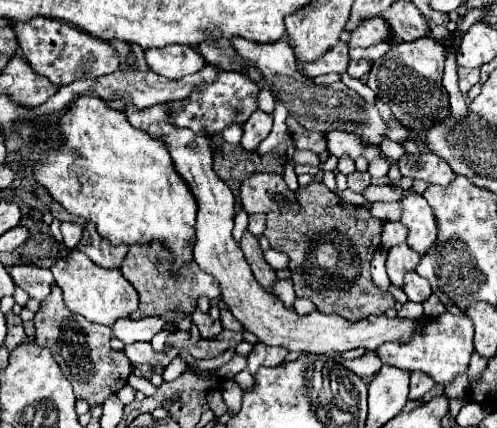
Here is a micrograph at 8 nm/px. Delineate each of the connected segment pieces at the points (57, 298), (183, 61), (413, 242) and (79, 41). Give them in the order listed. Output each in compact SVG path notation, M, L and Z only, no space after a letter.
M54 283L52 293L42 301L40 311L34 317L36 343L50 349L56 363L60 365L66 379L70 379L76 399L88 401L90 407L102 405L112 393L118 393L128 385L128 375L132 373L132 363L124 351L114 351L110 347L112 329L106 325L92 323L82 315L74 315L66 309L62 299L62 289Z
M168 45L162 49L148 49L146 63L150 65L150 69L154 73L164 75L168 79L178 79L178 77L196 73L206 65L204 57L188 45L184 45L184 47Z
M408 193L402 201L402 223L410 229L408 245L422 257L434 239L438 237L438 221L434 221L434 211L422 195Z
M34 17L26 23L14 21L12 29L18 37L18 45L22 49L24 59L32 65L32 69L38 75L48 77L56 85L68 85L82 77L100 77L100 75L118 71L118 55L108 45L108 41L92 37L58 19Z

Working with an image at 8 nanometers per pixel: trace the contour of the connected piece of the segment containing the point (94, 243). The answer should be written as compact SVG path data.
M88 223L88 227L82 233L80 243L76 245L78 251L86 253L96 265L100 267L110 267L110 269L118 269L128 253L126 245L110 245L110 241L106 241L104 237L98 235L98 231L94 229L92 223Z

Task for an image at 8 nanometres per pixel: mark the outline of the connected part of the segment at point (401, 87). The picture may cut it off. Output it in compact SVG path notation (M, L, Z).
M422 37L410 43L400 43L390 49L384 57L374 61L368 85L376 97L390 105L396 121L406 129L426 139L426 131L434 125L432 121L446 119L450 115L448 97L442 89L442 69L446 61L446 47L432 37Z

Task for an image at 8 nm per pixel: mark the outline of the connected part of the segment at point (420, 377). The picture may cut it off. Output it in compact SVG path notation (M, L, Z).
M412 373L410 375L410 399L424 397L434 387L434 381L426 377L426 373Z

